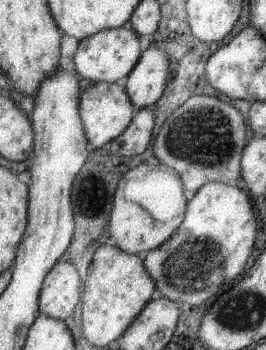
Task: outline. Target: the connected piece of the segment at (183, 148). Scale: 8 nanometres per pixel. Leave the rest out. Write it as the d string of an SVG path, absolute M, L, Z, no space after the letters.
M195 95L167 117L153 139L156 163L176 171L185 190L197 191L207 182L235 181L241 176L240 157L247 145L247 129L241 113L227 101Z

